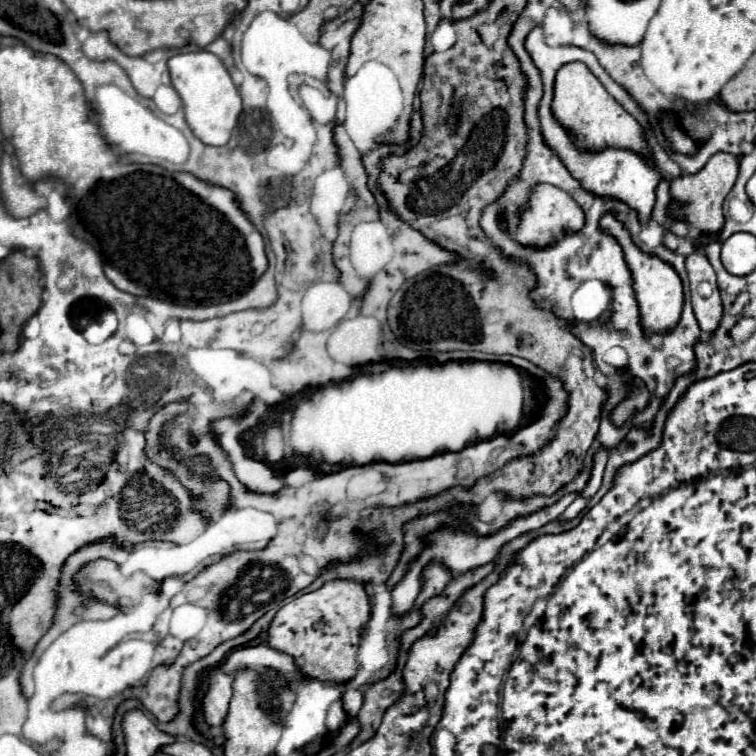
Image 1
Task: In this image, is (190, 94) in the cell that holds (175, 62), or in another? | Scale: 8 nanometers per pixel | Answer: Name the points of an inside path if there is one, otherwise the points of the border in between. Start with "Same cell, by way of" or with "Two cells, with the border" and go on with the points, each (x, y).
Same cell, by way of (192, 89)

